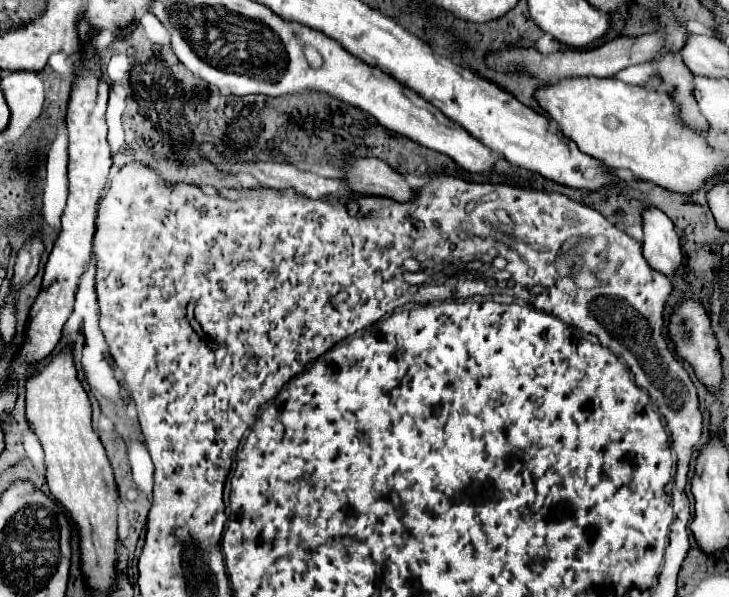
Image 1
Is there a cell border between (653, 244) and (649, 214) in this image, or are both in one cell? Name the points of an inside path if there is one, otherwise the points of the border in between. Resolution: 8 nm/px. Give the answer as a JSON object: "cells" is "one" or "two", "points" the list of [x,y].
{"cells":"one","points":[[658,229]]}

